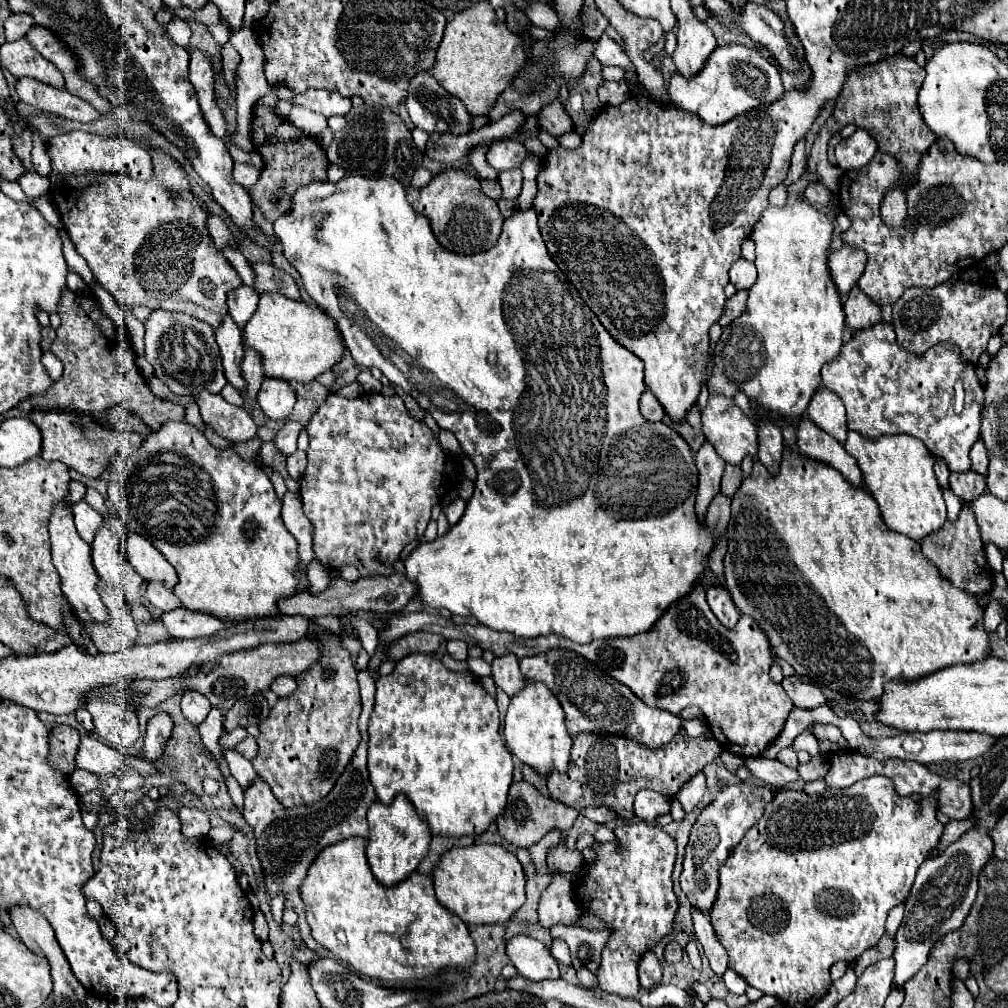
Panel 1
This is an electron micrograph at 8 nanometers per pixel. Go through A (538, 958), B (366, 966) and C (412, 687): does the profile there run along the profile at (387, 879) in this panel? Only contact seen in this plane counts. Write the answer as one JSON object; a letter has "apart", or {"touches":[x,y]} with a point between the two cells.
{"A":"apart","B":{"touches":[375,876]},"C":{"touches":[412,806]}}

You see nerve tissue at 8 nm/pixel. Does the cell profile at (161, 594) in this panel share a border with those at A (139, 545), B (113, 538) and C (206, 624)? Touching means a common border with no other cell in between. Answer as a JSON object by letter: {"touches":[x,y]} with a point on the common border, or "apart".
{"A":{"touches":[161,583]},"B":{"touches":[143,591]},"C":{"touches":[172,609]}}

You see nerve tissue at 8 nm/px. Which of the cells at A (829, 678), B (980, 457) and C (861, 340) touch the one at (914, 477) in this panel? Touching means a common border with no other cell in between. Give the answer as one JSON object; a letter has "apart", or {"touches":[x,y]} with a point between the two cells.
{"A":{"touches":[883,518]},"B":"apart","C":{"touches":[896,434]}}

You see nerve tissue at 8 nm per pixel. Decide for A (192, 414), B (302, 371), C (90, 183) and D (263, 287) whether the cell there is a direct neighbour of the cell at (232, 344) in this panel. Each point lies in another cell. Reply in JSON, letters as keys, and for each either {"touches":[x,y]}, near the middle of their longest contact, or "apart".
{"A":"apart","B":{"touches":[241,340]},"C":{"touches":[222,319]},"D":"apart"}

